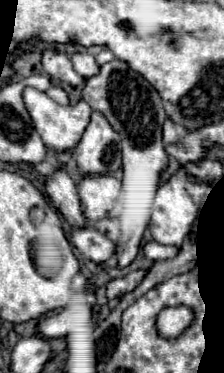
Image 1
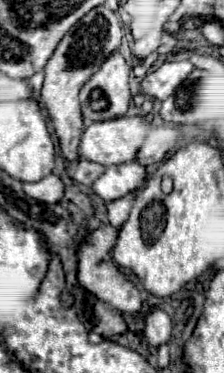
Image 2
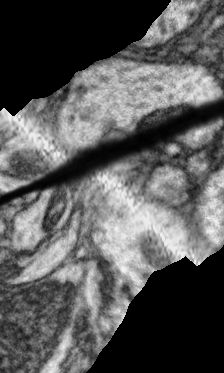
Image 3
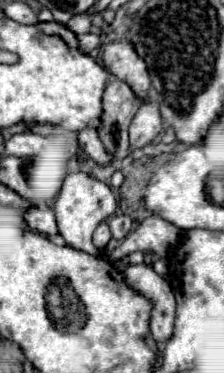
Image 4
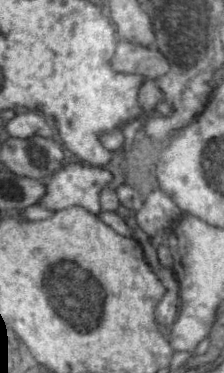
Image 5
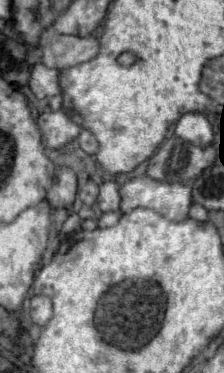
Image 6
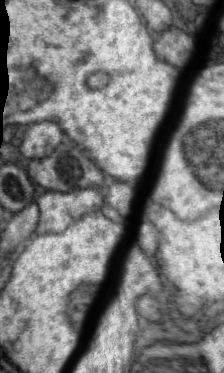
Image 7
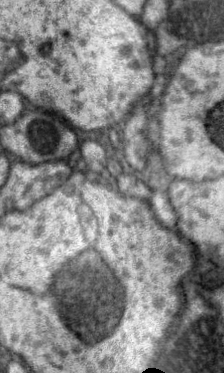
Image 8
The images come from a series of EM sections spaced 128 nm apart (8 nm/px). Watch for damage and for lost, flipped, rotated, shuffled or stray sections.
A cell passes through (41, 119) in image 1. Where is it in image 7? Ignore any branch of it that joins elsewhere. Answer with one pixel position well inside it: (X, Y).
(41, 139)

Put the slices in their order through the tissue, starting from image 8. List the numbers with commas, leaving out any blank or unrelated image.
8, 7, 6, 5, 4, 3, 2, 1

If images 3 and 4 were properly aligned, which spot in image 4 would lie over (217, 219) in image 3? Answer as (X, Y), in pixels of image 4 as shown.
(222, 251)

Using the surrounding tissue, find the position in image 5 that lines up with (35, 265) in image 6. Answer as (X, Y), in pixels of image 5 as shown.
(180, 271)

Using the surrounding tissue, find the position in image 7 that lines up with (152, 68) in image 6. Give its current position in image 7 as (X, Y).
(94, 81)

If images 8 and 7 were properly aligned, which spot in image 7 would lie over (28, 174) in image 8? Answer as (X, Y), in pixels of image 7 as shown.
(58, 204)

